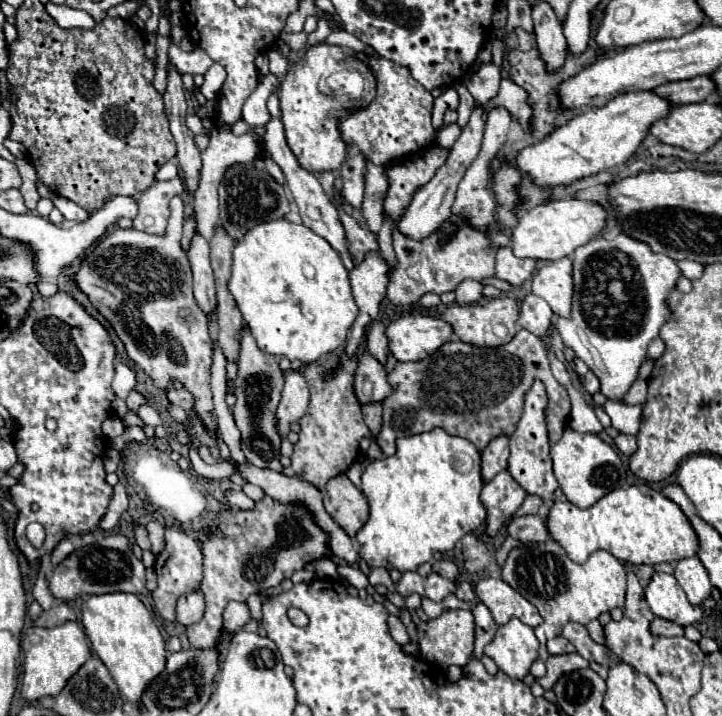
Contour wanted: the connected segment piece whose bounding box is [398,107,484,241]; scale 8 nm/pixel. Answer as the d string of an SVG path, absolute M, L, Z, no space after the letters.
M476 107L476 109L472 111L472 115L470 115L468 125L462 129L462 135L460 135L458 141L452 145L448 161L436 171L434 179L432 179L428 185L424 185L424 187L414 195L414 199L412 199L412 203L410 203L410 207L408 207L408 211L406 211L404 217L400 219L398 229L400 229L404 235L408 235L408 237L420 241L420 239L432 235L432 233L452 215L450 209L452 209L454 199L456 199L458 183L462 181L462 177L464 177L468 165L472 165L472 161L474 161L474 159L478 157L478 153L480 153L480 137L484 137L484 109L482 109L482 107Z

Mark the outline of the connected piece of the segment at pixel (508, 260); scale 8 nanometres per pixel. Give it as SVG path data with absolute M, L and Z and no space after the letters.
M500 247L496 253L496 277L520 287L536 271L536 261L516 259L512 247Z

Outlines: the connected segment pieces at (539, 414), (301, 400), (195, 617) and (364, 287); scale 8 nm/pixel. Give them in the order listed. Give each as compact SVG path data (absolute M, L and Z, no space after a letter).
M534 381L530 391L526 393L524 413L516 427L516 431L510 435L510 459L508 459L508 471L510 475L528 491L534 495L540 495L544 503L552 503L552 493L558 487L556 477L552 473L552 459L550 459L550 439L548 439L548 427L546 427L546 415L548 415L548 395L542 381Z
M286 371L286 383L282 389L282 399L276 411L276 429L280 437L290 433L290 423L298 421L308 409L308 385L302 373Z
M196 589L192 593L186 593L178 599L176 607L176 621L182 625L198 623L200 617L204 617L204 593L202 589Z
M370 253L350 273L352 293L354 293L356 305L360 307L360 315L348 333L346 351L340 361L354 355L356 347L360 345L360 339L364 337L366 327L378 317L378 305L380 305L382 297L386 295L386 287L388 287L388 269L390 267L382 261L382 257L378 253Z

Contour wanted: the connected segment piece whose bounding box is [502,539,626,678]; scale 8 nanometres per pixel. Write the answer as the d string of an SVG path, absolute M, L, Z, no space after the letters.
M554 539L514 547L502 567L502 579L532 605L536 605L544 619L542 625L534 629L540 647L538 659L532 664L530 674L536 678L546 674L546 661L549 657L546 641L558 637L568 621L588 625L592 619L598 619L600 613L614 607L624 607L626 597L626 571L614 555L608 551L596 551L586 563L580 565L570 561L566 551Z

